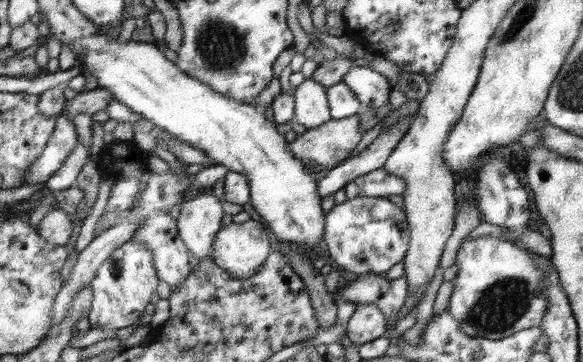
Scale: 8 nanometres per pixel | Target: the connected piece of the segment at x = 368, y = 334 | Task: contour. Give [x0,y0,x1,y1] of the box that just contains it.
[346,303,387,346]

